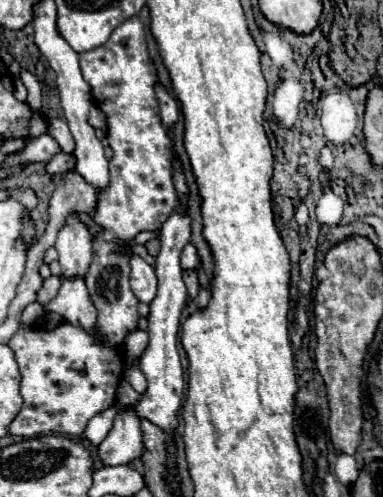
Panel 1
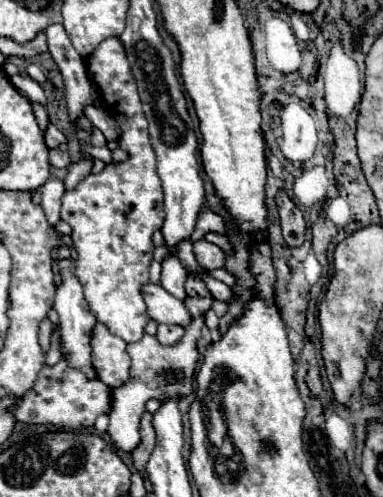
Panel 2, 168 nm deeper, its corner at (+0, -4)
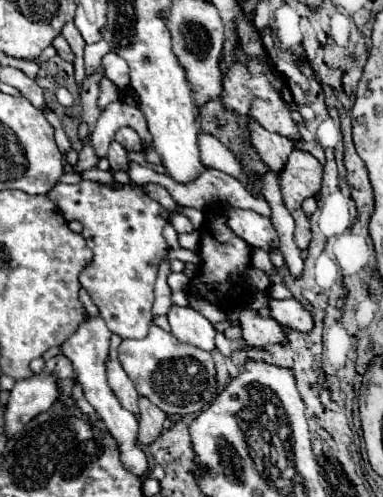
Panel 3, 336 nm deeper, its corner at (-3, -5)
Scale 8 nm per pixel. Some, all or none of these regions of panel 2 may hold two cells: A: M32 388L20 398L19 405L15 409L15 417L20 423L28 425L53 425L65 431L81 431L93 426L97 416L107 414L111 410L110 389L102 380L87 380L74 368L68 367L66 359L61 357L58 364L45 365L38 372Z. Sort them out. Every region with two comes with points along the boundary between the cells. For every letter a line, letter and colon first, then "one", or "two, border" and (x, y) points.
A: one

